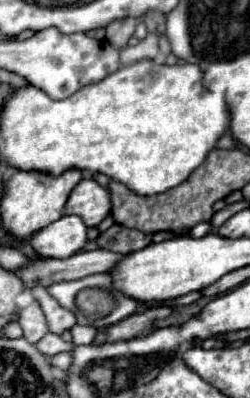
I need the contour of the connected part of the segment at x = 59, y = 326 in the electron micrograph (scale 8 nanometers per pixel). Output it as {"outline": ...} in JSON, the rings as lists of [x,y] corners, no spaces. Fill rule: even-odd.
{"outline":[[[35,284],[35,286],[31,288],[31,294],[39,300],[39,304],[41,304],[41,308],[43,308],[43,314],[45,314],[47,324],[49,324],[49,332],[53,332],[53,334],[63,334],[65,330],[71,330],[71,328],[75,326],[73,314],[69,314],[69,310],[61,308],[59,302],[49,296],[49,292],[45,290],[43,284]]]}

